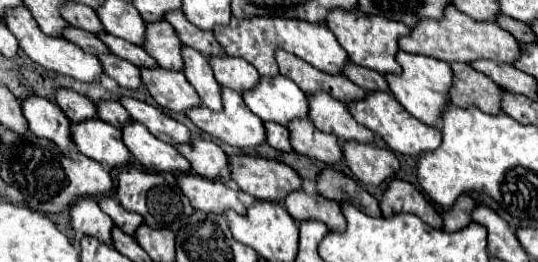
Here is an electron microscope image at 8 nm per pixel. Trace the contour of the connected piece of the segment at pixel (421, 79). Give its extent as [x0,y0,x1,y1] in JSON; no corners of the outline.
[385,50,453,124]

